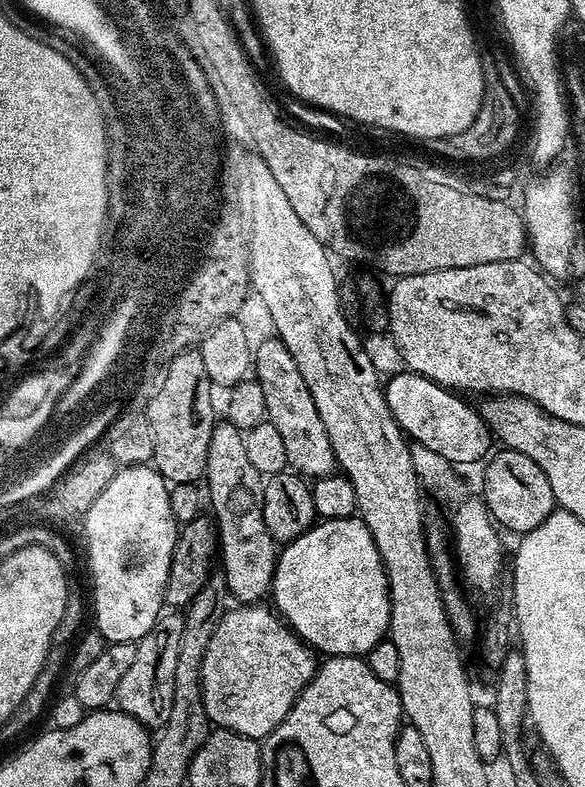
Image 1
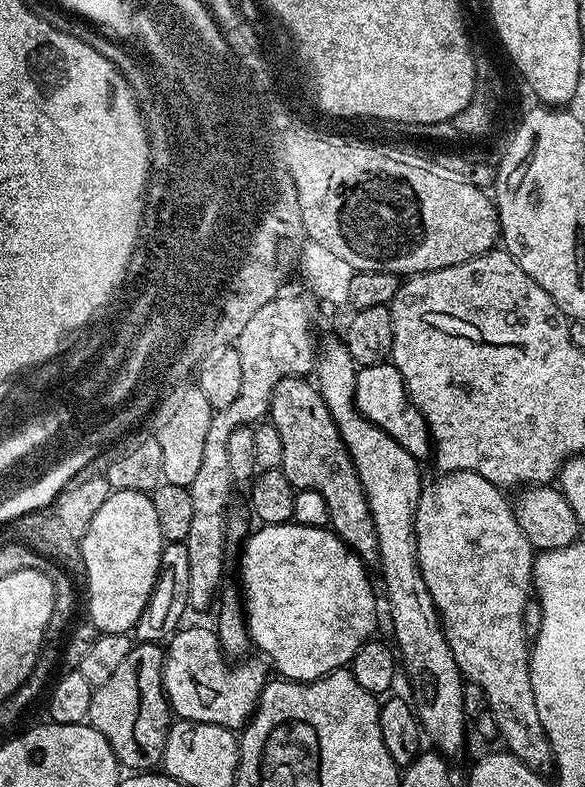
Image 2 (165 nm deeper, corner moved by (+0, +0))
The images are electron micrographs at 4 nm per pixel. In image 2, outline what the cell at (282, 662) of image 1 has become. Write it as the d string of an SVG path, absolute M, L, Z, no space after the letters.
M181 627L167 641L164 667L160 670L160 683L164 685L164 697L168 700L169 709L182 720L210 722L233 730L243 729L251 719L260 691L266 683L263 666L250 659L241 659L230 666L211 627Z

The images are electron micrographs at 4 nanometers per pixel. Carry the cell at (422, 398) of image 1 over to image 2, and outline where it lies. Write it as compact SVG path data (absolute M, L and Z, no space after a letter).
M385 362L360 368L356 373L356 385L354 394L356 408L360 415L375 428L385 432L402 450L409 452L417 462L427 461L430 456L430 437L428 424L422 418L422 414L412 404L408 391L404 389L404 379L395 364Z

